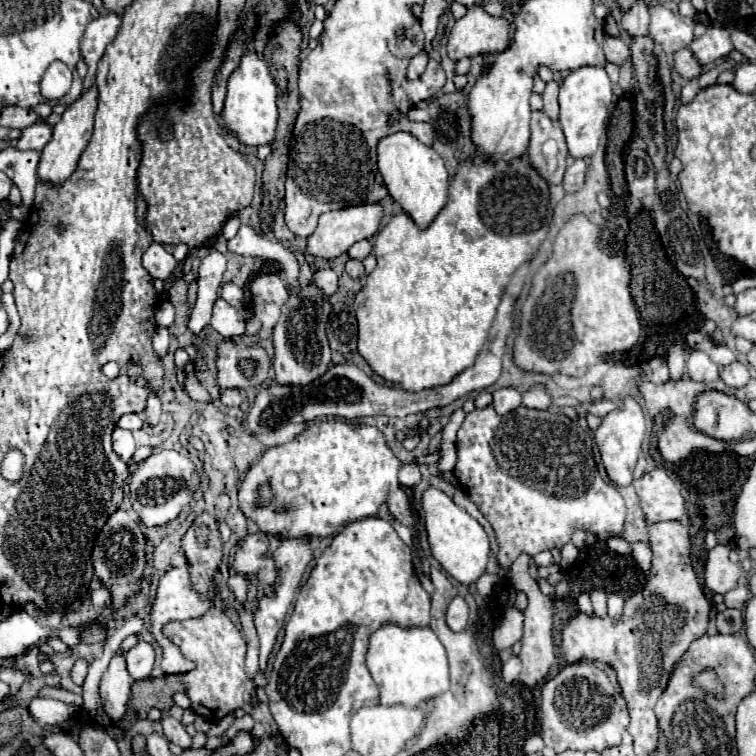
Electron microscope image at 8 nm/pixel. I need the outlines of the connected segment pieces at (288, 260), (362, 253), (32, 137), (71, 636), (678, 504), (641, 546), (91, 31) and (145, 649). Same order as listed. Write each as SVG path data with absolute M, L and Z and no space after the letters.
M240 226L238 234L228 240L228 250L240 256L260 256L266 260L276 260L282 270L286 270L286 276L290 278L292 286L298 286L298 262L296 258L274 240L274 236L262 236L250 226Z
M362 240L362 242L356 242L352 248L350 248L350 258L366 258L372 250L372 244L368 240Z
M32 124L26 130L22 130L22 136L18 142L14 142L16 150L36 150L42 152L42 148L52 138L52 126L48 124Z
M74 626L74 628L58 628L58 636L70 646L70 648L74 648L78 642L80 642L80 638L82 638L82 634L84 634L84 626Z
M654 468L632 486L638 492L642 512L650 522L680 520L686 514L686 504L680 494L680 486L666 474L664 468Z
M632 542L632 556L634 560L640 564L640 568L644 570L644 574L648 576L650 572L650 558L652 558L652 552L650 552L650 546L644 544L644 542Z
M108 12L104 16L98 16L96 20L92 20L92 24L88 24L88 28L84 32L84 40L80 42L82 56L88 66L88 74L84 78L84 90L94 84L96 64L102 58L106 46L116 38L120 24L122 24L122 18L116 12Z
M138 642L134 648L130 648L126 652L126 664L128 664L128 672L134 680L144 680L150 678L152 670L154 670L154 662L156 662L156 650L150 642Z

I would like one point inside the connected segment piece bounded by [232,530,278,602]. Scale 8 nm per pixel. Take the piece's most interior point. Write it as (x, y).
(251, 557)

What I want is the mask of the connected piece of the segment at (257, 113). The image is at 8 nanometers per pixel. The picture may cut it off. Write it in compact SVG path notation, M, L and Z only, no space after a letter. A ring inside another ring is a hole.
M246 52L238 68L230 74L222 122L226 124L228 132L232 132L240 142L248 146L270 144L276 136L276 122L278 122L276 98L278 98L278 86L270 74L266 60L258 52Z

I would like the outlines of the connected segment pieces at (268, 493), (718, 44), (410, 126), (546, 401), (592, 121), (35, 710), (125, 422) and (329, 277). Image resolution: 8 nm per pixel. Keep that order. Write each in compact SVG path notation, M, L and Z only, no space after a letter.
M266 482L266 484L262 484L260 488L258 488L258 498L256 498L256 506L268 506L270 502L272 502L272 490L270 490L270 484Z
M708 28L704 36L696 38L690 44L690 50L702 64L712 64L722 56L728 56L734 50L734 44L730 40L730 28Z
M406 120L404 124L400 124L400 130L414 134L420 142L424 142L428 146L432 146L432 142L434 142L434 130L430 124L416 124L416 122Z
M532 388L528 392L524 392L522 404L526 408L536 408L536 410L546 410L552 404L552 398L546 394L544 388Z
M580 66L572 70L560 86L560 124L572 158L592 156L598 148L600 136L606 132L612 104L612 84L602 66Z
M42 696L32 698L28 710L30 710L30 714L36 718L36 722L40 726L60 724L60 720L66 720L68 714L70 714L68 706L64 702L54 700L54 698L42 698Z
M124 414L120 420L118 420L118 426L120 428L126 428L126 430L140 430L144 426L140 414Z
M326 268L326 270L316 270L316 272L314 272L314 282L320 284L320 288L322 288L328 296L332 296L332 294L338 292L338 274L336 274L334 270L330 270L330 268Z

